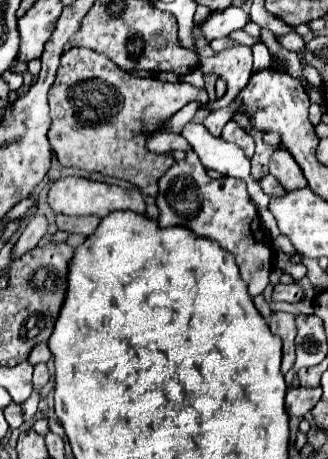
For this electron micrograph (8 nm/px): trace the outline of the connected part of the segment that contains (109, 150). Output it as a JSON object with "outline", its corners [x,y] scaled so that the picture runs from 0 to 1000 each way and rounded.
{"outline":[[[210,105],[186,122],[186,144],[174,157],[174,174],[149,196],[149,309],[174,331],[174,344],[192,362],[247,366],[265,375],[302,375],[320,383],[375,388],[430,410],[436,423],[479,423],[479,392],[515,370],[527,357],[521,336],[460,336],[442,322],[442,309],[460,292],[485,288],[497,261],[552,240],[576,222],[631,222],[631,196],[595,192],[564,179],[497,179],[485,170],[424,170],[393,157],[369,157],[332,126],[271,109],[271,105]]]}

